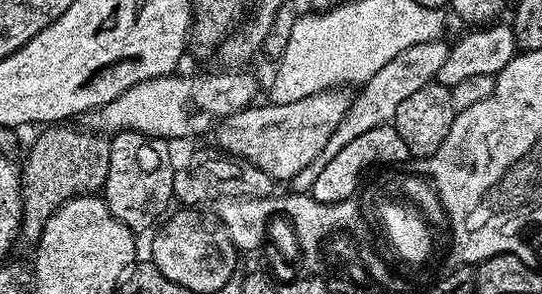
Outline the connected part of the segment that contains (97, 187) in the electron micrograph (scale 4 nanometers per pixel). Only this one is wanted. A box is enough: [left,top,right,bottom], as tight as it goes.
[21,122,110,242]

